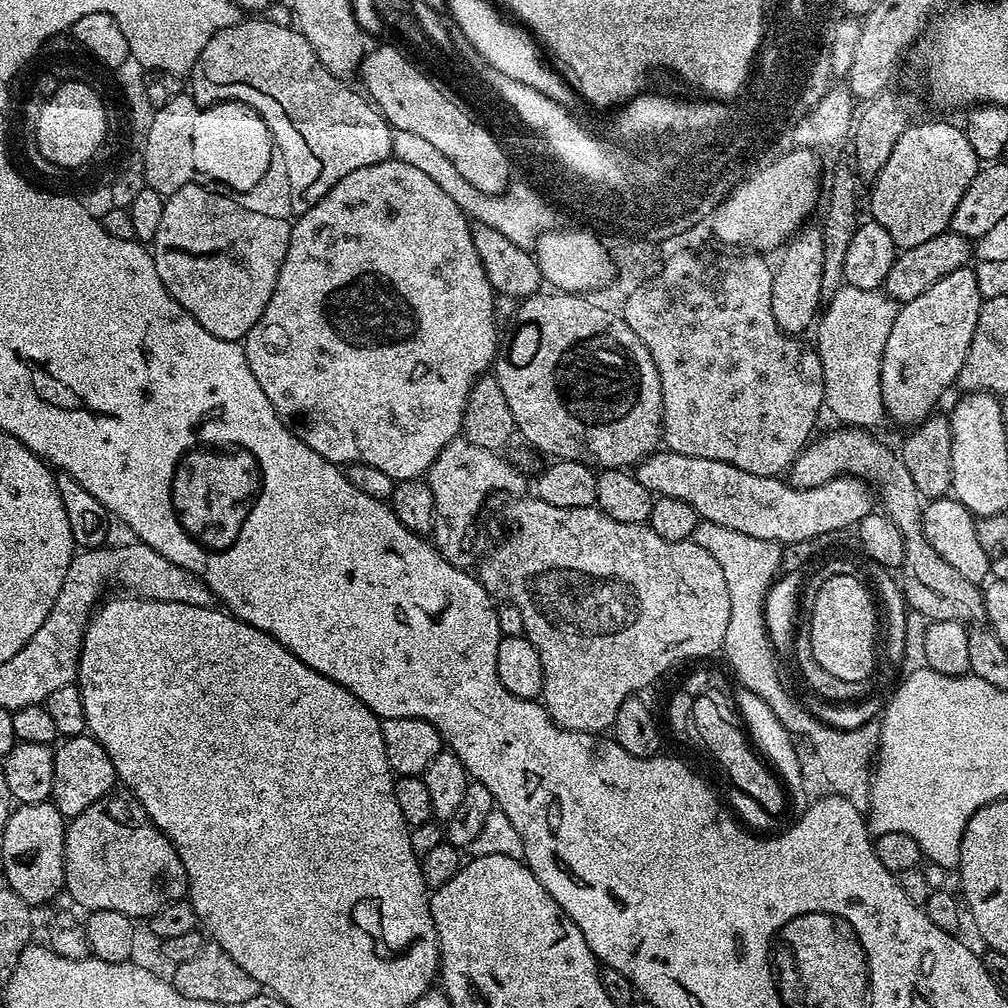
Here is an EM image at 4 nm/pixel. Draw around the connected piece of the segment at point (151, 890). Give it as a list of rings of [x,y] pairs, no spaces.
[[[131,794],[103,796],[94,806],[71,817],[64,829],[64,892],[80,908],[94,911],[118,911],[131,918],[150,918],[171,900],[185,899],[188,875],[176,847],[153,824],[139,800]]]

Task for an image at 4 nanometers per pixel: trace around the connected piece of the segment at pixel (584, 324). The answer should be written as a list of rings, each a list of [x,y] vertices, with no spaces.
[[[541,290],[533,296],[525,296],[519,301],[516,308],[516,317],[512,320],[512,329],[508,337],[499,341],[494,361],[494,375],[498,386],[502,386],[502,394],[506,394],[506,402],[510,405],[510,414],[514,414],[516,432],[528,444],[533,444],[540,452],[545,452],[548,458],[557,460],[573,460],[582,462],[593,470],[605,468],[631,469],[644,460],[650,453],[661,447],[662,437],[660,434],[660,407],[662,406],[662,390],[658,382],[658,370],[654,366],[654,358],[650,358],[650,350],[626,326],[623,315],[619,311],[611,312],[600,304],[588,300],[587,295],[574,292],[561,292],[559,290]]]

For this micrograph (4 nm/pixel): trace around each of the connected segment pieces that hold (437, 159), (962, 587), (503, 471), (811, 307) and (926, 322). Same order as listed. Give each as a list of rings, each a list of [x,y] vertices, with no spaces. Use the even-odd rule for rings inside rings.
[[[396,130],[392,137],[392,153],[395,159],[407,162],[410,166],[417,167],[418,170],[429,175],[442,190],[445,190],[446,194],[450,194],[450,198],[454,199],[456,205],[463,208],[469,219],[484,224],[488,228],[498,230],[500,234],[505,234],[506,238],[509,238],[514,244],[530,242],[530,238],[544,224],[546,226],[552,224],[552,216],[548,214],[548,210],[544,210],[542,204],[538,202],[538,198],[529,195],[529,192],[525,191],[524,188],[511,184],[499,195],[490,195],[478,190],[455,169],[454,164],[450,162],[450,158],[418,130]]]
[[[836,426],[833,432],[825,436],[817,435],[802,451],[796,455],[796,461],[790,469],[790,482],[796,488],[822,486],[839,476],[856,476],[867,482],[878,497],[883,515],[888,516],[904,539],[906,558],[902,575],[912,580],[906,584],[907,607],[925,616],[925,621],[953,620],[965,626],[975,625],[985,619],[984,593],[981,585],[962,578],[934,546],[926,540],[924,533],[924,509],[918,487],[910,478],[910,472],[901,457],[891,452],[878,437],[866,428]]]
[[[457,438],[448,443],[434,458],[426,473],[430,494],[434,496],[434,518],[430,533],[431,543],[455,568],[471,569],[477,563],[476,523],[484,503],[495,492],[509,492],[512,498],[519,497],[524,488],[524,476],[511,468],[500,454],[474,446],[468,440]],[[473,563],[473,564],[472,564]],[[472,564],[472,565],[471,565]]]
[[[805,227],[795,233],[783,249],[780,265],[775,265],[770,286],[770,310],[774,310],[774,322],[788,335],[799,337],[817,323],[822,308],[822,270],[824,269],[824,243],[819,227]]]
[[[965,266],[934,282],[926,294],[899,305],[890,338],[886,338],[886,350],[882,350],[880,385],[889,421],[917,426],[933,415],[932,407],[940,395],[957,383],[974,338],[974,326],[978,326],[981,303],[976,273]]]

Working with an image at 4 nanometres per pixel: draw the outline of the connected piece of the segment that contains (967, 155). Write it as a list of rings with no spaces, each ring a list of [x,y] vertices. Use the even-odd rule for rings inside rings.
[[[938,120],[930,124],[913,123],[898,138],[889,162],[878,174],[876,183],[870,188],[871,219],[877,220],[886,229],[886,234],[894,238],[897,249],[922,246],[922,242],[930,242],[930,238],[949,231],[954,210],[958,202],[962,202],[962,194],[966,194],[970,182],[981,167],[981,161],[977,160],[974,149],[970,147],[967,131],[963,127],[955,128],[952,124],[942,124]]]

